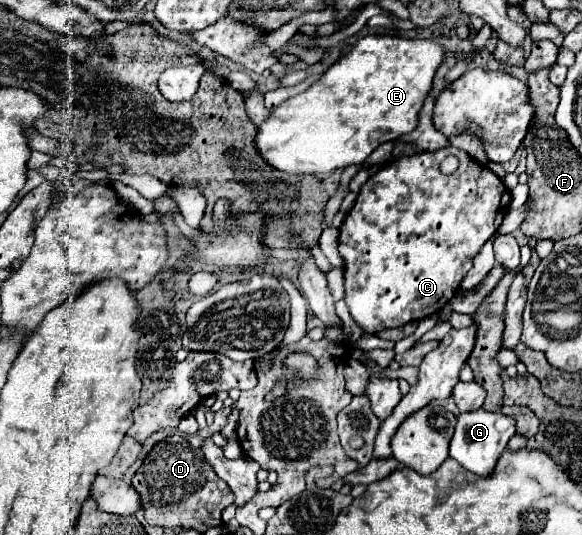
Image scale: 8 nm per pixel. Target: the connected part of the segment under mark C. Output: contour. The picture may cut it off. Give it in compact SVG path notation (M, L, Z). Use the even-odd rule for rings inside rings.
M453 146L433 150L433 152L415 152L411 156L399 156L397 160L391 160L385 166L381 166L377 170L377 174L369 176L369 180L361 186L353 208L349 210L349 214L345 216L345 220L343 220L341 228L339 228L339 254L341 254L343 262L345 262L345 266L343 266L343 272L345 272L345 298L343 300L345 300L347 308L349 308L349 314L353 316L353 320L363 328L363 332L373 332L375 334L375 332L379 332L383 328L397 328L397 326L403 326L407 322L417 322L421 318L437 314L457 294L457 290L461 286L461 280L465 278L465 274L473 266L471 260L481 252L483 244L497 232L497 228L501 226L501 220L505 218L505 214L509 210L509 204L511 204L511 194L505 188L503 180L495 172L491 172L487 166L483 166L481 162L471 160L471 156L467 156L467 152L463 152L459 148L453 148ZM449 154L453 154L459 160L459 168L453 174L447 176L447 174L443 174L439 170L439 166Z

